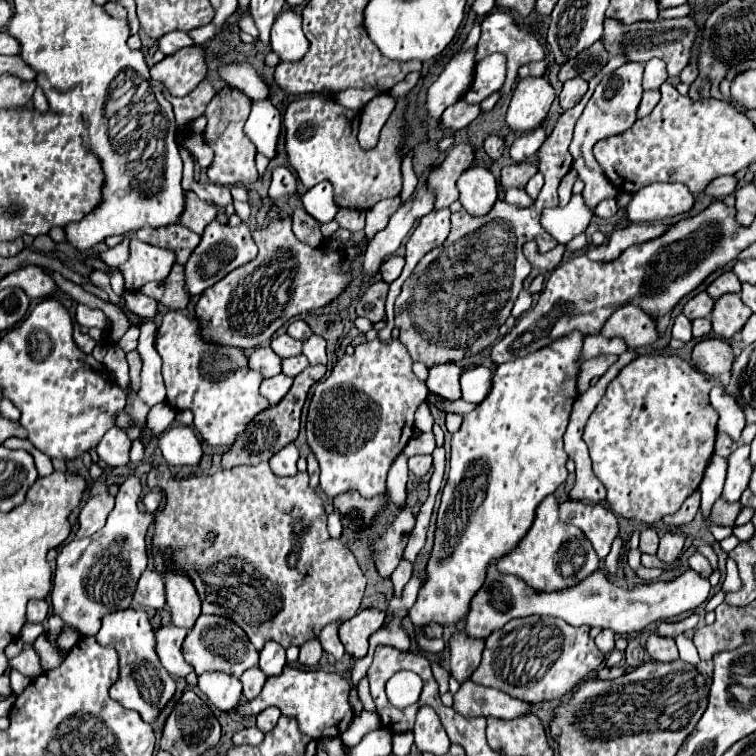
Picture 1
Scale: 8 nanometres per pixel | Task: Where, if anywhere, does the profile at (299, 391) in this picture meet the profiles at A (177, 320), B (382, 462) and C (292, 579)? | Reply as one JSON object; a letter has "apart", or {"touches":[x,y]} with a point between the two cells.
{"A":{"touches":[247,423]},"B":{"touches":[320,378]},"C":{"touches":[244,465]}}

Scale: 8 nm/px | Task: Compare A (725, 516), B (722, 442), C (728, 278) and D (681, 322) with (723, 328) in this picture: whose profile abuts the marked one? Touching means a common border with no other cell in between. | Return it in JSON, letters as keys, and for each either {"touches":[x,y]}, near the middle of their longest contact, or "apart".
{"A":"apart","B":"apart","C":{"touches":[727,292]},"D":"apart"}

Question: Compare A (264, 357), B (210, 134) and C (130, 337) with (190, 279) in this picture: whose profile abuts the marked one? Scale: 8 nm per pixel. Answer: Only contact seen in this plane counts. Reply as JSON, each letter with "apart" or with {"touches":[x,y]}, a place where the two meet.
{"A":"apart","B":"apart","C":"apart"}

